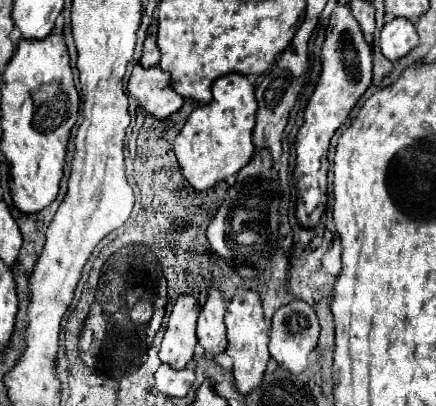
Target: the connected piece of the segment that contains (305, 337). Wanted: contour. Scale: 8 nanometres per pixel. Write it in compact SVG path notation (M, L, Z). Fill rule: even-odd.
M292 300L290 304L276 310L272 318L272 330L270 330L270 356L278 362L280 368L290 372L302 372L308 366L308 356L318 344L318 318L316 312L302 300Z

